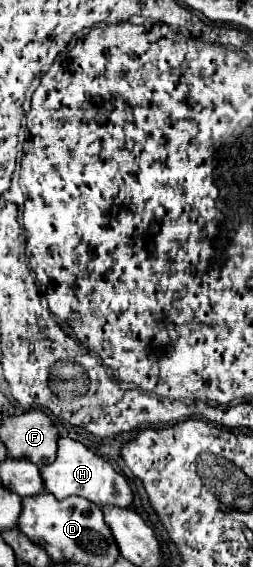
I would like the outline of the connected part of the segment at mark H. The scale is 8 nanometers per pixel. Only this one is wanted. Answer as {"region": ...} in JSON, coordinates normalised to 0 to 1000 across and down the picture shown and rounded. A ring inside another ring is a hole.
{"region":[[[237,771],[229,774],[229,799],[213,817],[190,817],[182,824],[158,827],[174,859],[221,877],[221,880],[253,880],[277,873],[316,873],[379,891],[458,891],[458,894],[506,894],[522,887],[522,862],[506,855],[506,848],[451,831],[451,824],[411,813],[403,806],[387,806],[379,799],[364,799],[348,788],[332,788],[324,781],[269,774],[269,771]]]}

